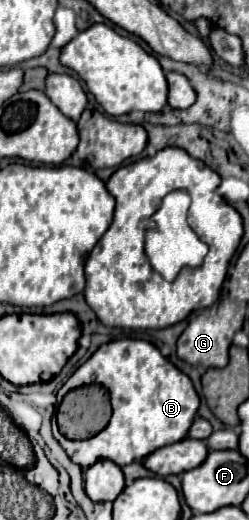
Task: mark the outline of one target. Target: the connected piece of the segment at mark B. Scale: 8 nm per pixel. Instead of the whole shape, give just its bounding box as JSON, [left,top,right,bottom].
[52,338,200,468]

